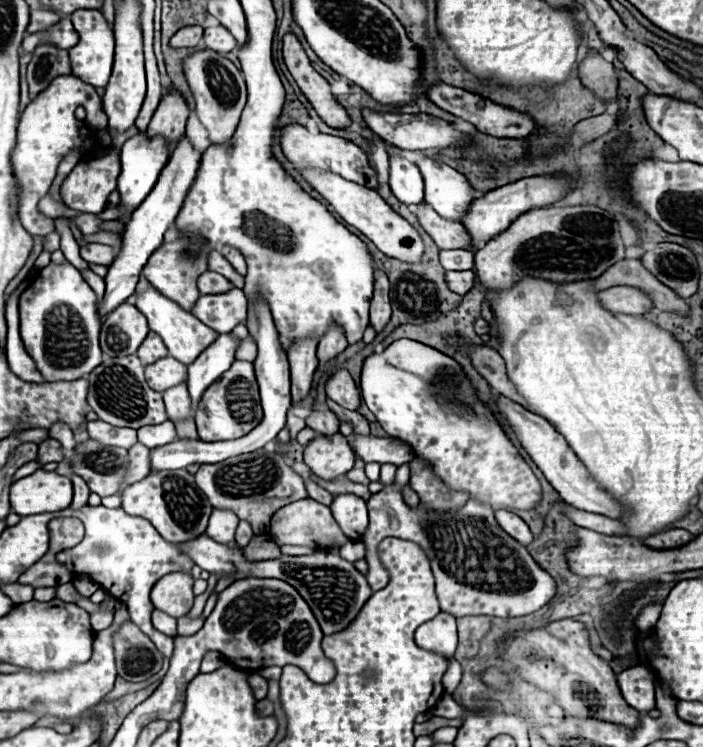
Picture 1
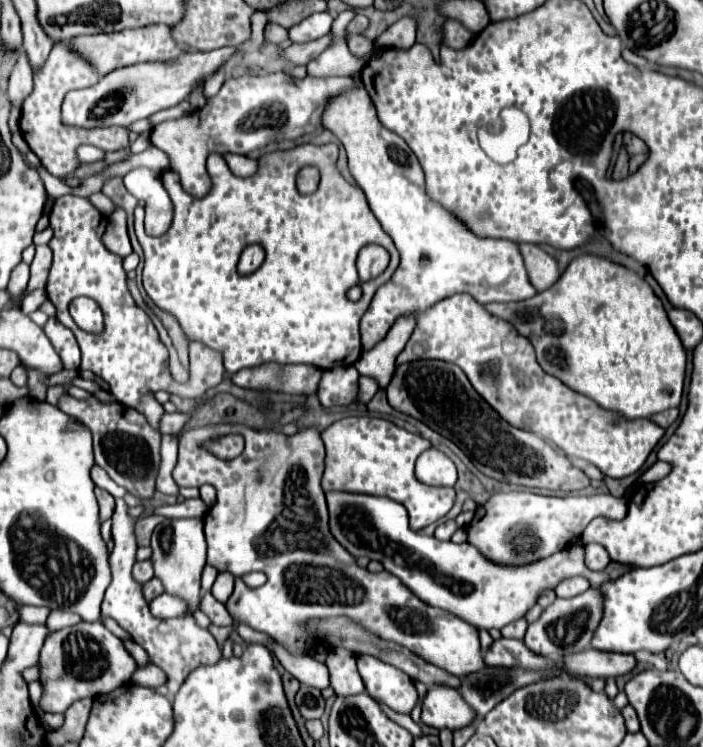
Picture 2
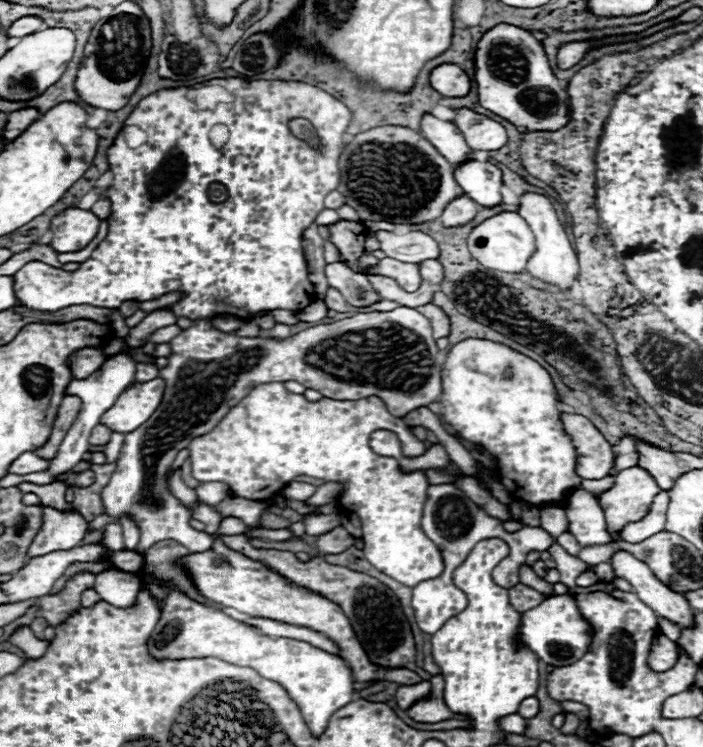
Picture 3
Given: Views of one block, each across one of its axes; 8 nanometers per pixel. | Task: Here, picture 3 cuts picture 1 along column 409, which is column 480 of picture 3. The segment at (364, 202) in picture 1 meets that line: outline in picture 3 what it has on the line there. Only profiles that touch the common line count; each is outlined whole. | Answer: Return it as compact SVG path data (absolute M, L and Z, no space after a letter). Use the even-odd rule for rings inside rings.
M500 212L472 228L468 236L468 250L486 268L502 272L520 272L526 270L526 262L534 252L534 234L516 212Z

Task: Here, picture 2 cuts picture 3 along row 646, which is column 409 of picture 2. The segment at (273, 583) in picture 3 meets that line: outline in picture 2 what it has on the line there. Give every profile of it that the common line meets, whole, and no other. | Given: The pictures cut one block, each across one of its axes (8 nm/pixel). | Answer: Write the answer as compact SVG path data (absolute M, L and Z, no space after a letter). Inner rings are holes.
M454 294L418 314L416 328L396 358L396 366L422 358L460 366L474 390L508 424L540 434L570 458L596 464L610 478L634 474L664 436L664 430L652 420L626 420L616 412L598 408L590 398L570 390L556 376L546 374L536 362L532 344L526 344L526 338L512 324L490 314L470 294Z

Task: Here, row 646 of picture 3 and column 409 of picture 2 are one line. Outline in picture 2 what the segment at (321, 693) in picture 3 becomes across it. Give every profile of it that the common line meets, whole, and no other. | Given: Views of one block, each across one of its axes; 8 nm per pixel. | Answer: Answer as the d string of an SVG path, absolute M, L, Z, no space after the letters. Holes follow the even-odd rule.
M350 88L350 92L326 100L326 112L320 122L322 128L330 130L344 144L356 184L364 190L370 210L400 252L400 266L392 280L378 288L368 312L360 320L364 352L374 348L400 316L420 314L452 294L468 292L480 304L518 302L536 294L526 276L518 244L478 238L440 204L430 200L424 190L424 172L414 152L396 132L382 126L374 102L364 88Z

